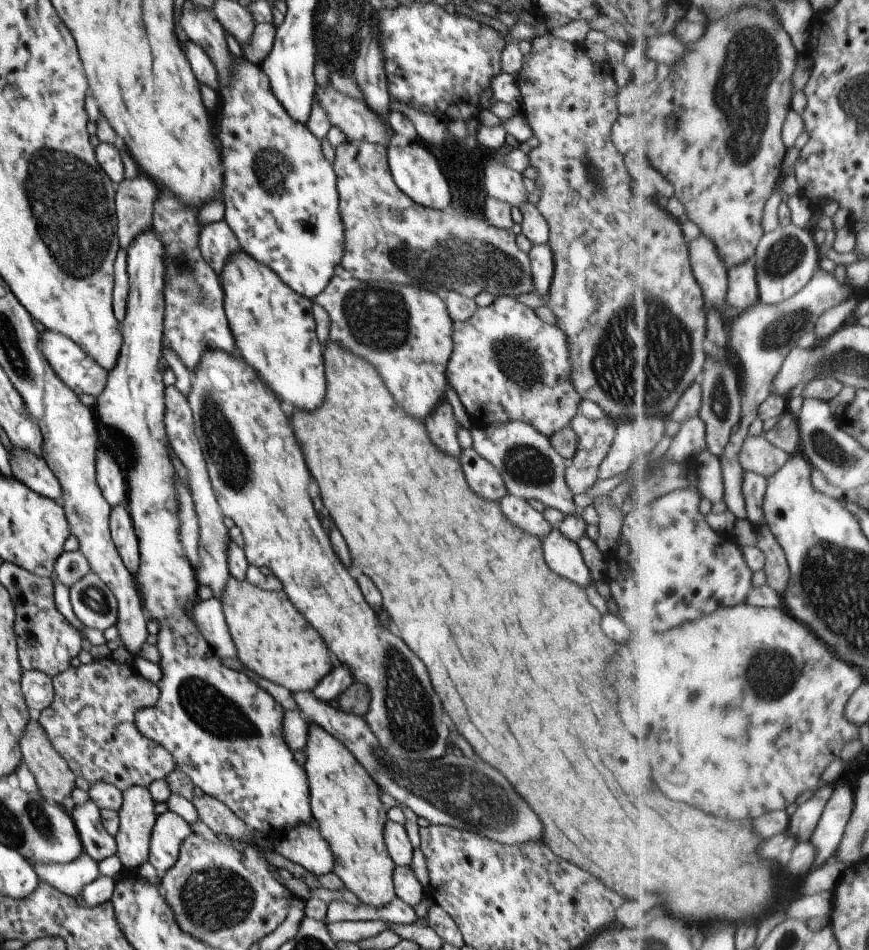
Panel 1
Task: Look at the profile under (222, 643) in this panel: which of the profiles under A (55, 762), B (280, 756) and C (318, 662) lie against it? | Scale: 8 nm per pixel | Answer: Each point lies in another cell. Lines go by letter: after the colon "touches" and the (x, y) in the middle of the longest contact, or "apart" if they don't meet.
A: apart
B: touches (200, 632)
C: touches (227, 627)

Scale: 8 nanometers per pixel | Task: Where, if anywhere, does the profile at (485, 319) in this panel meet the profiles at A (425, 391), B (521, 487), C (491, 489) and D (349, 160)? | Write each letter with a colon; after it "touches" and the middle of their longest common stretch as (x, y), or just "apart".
A: touches (450, 353)
B: touches (514, 420)
C: apart
D: touches (504, 295)

